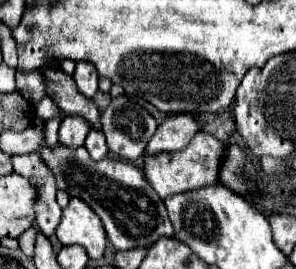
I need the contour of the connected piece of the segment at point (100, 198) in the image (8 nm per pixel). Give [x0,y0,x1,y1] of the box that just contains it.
[37,141,173,249]

